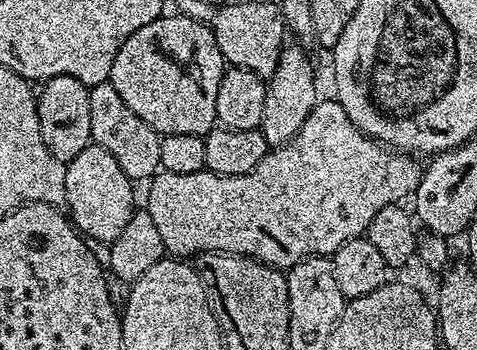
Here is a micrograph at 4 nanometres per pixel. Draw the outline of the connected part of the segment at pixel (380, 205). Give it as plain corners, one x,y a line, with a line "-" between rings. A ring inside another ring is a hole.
321,98
311,110
311,114
307,114
307,122
303,122
303,126
299,126
299,134
295,134
295,138
291,138
291,142
280,144
277,148
270,148
263,158
263,162
259,162
259,166
247,174
216,176
213,172
206,171
195,174
158,171
157,175
147,184
147,188
149,188
147,210
155,222
156,228
159,229
159,238
163,238
163,246
170,257
193,258
202,252
233,252
237,256
254,256
257,260
262,260
273,268
288,270
309,256
332,257
333,253
339,250
339,246
343,246
349,240
364,237
369,231
369,224
375,218
375,214
379,214
379,210
400,205
401,199
408,192
409,195
416,193
422,171
423,164
420,159
409,154
402,154
382,144
380,140
370,140
368,136
364,136
355,126
355,122
351,122
351,118
347,118
347,110
343,110
343,106
336,98
329,98
329,100

